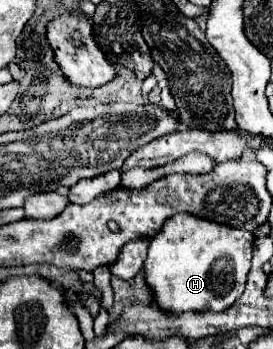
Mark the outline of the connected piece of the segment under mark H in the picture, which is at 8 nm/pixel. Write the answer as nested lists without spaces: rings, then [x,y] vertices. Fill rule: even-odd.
[[[177,213],[151,239],[145,259],[145,277],[155,301],[165,311],[221,311],[243,293],[251,269],[253,233],[205,221],[191,213]]]

